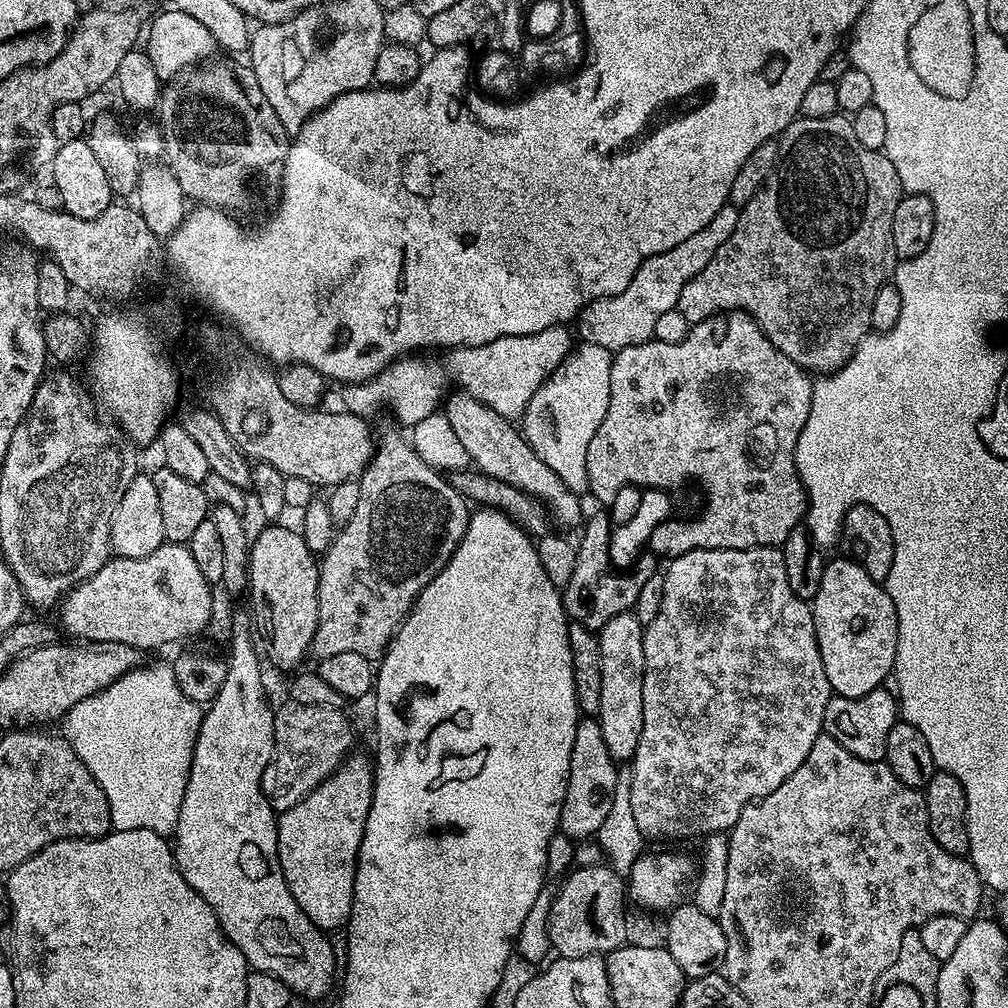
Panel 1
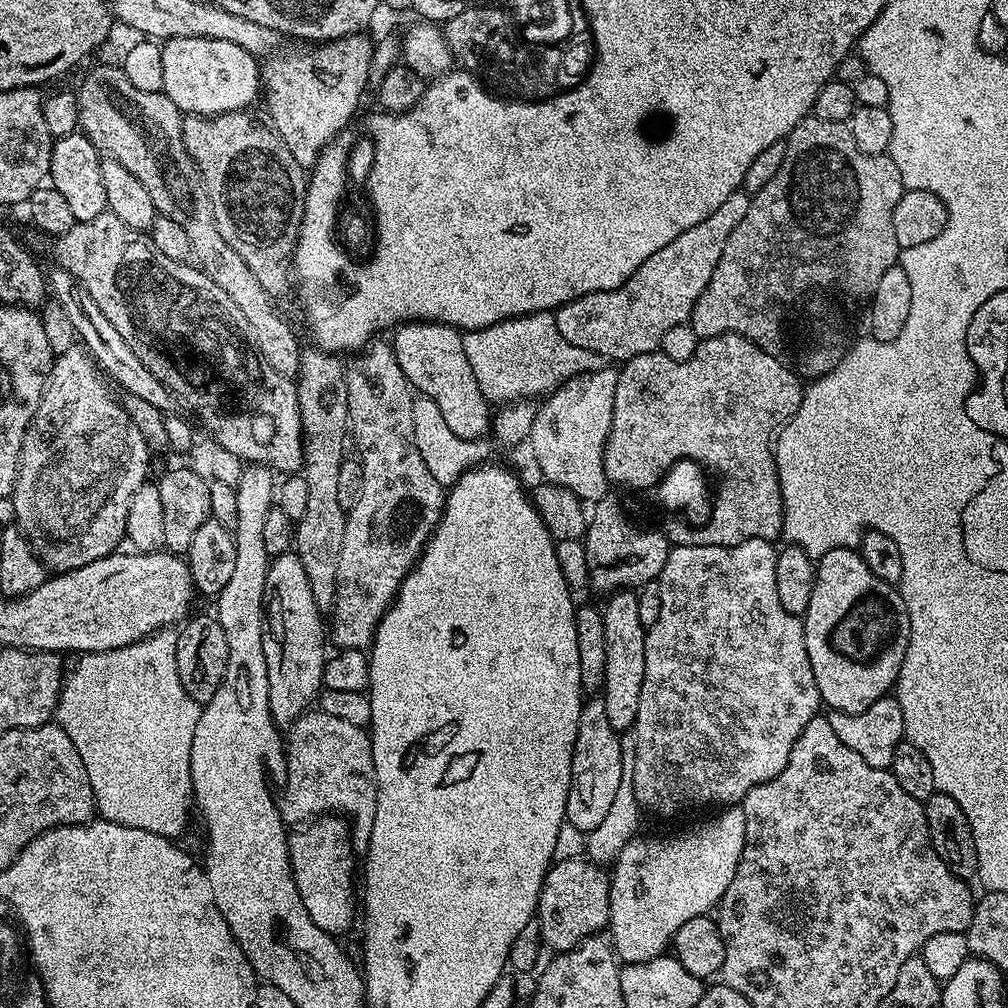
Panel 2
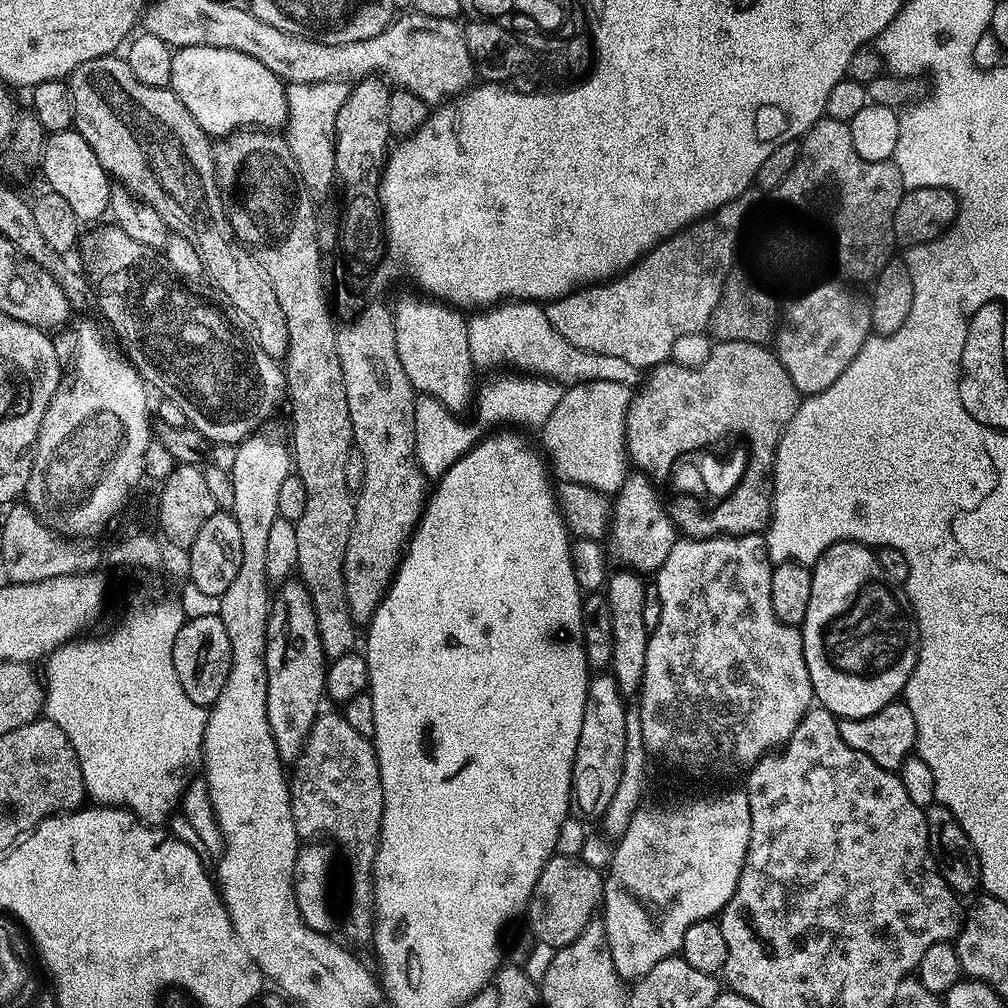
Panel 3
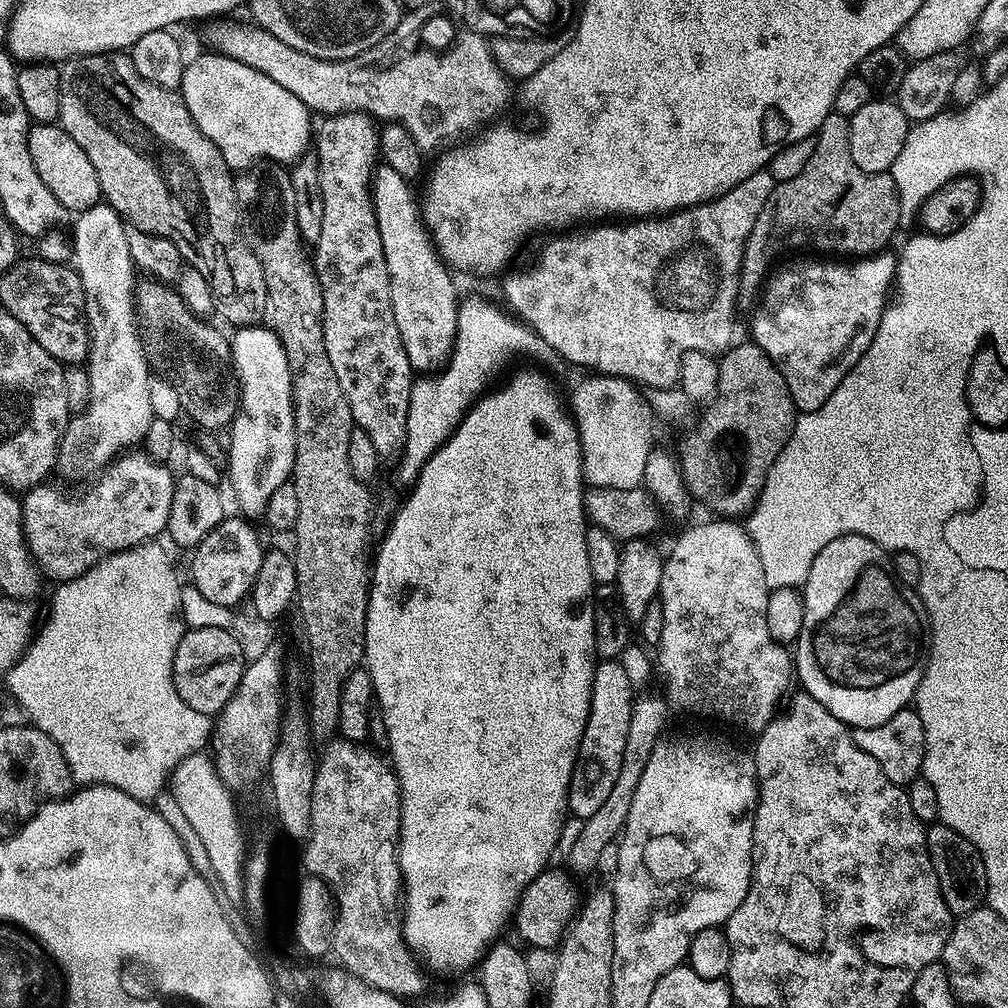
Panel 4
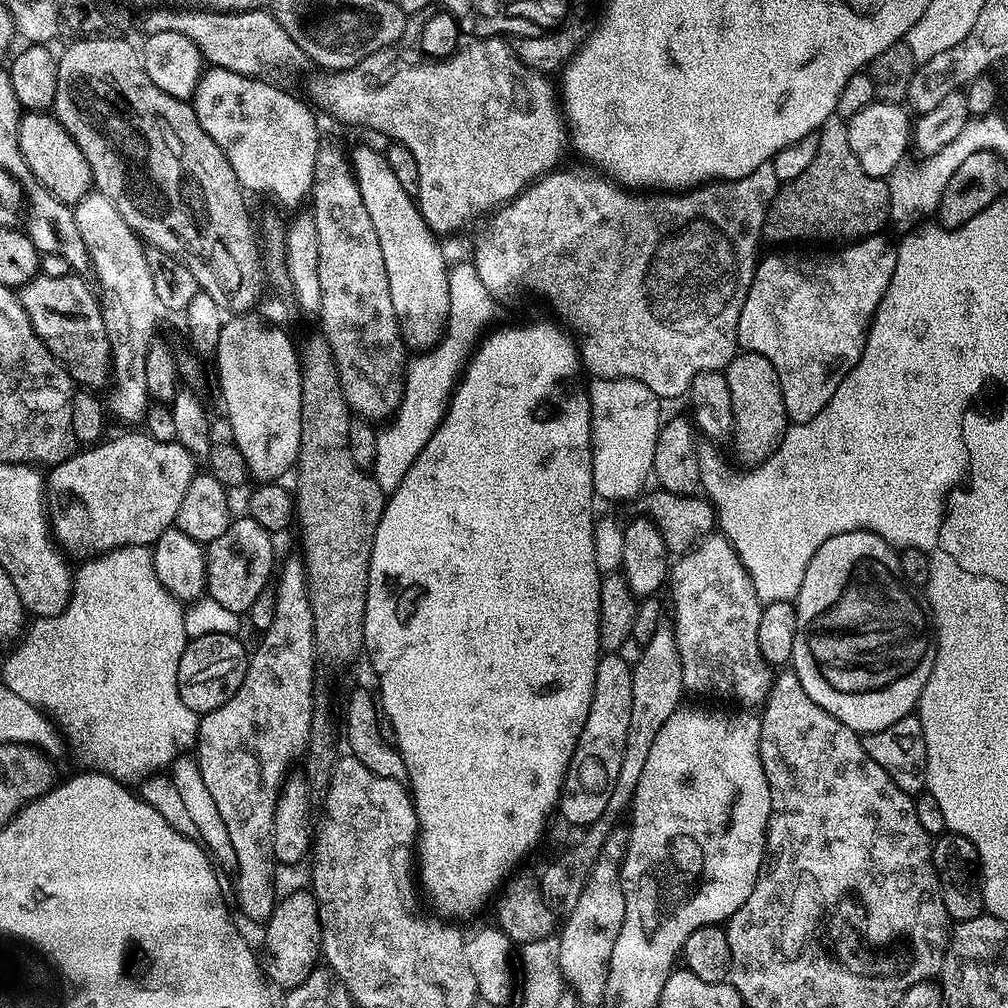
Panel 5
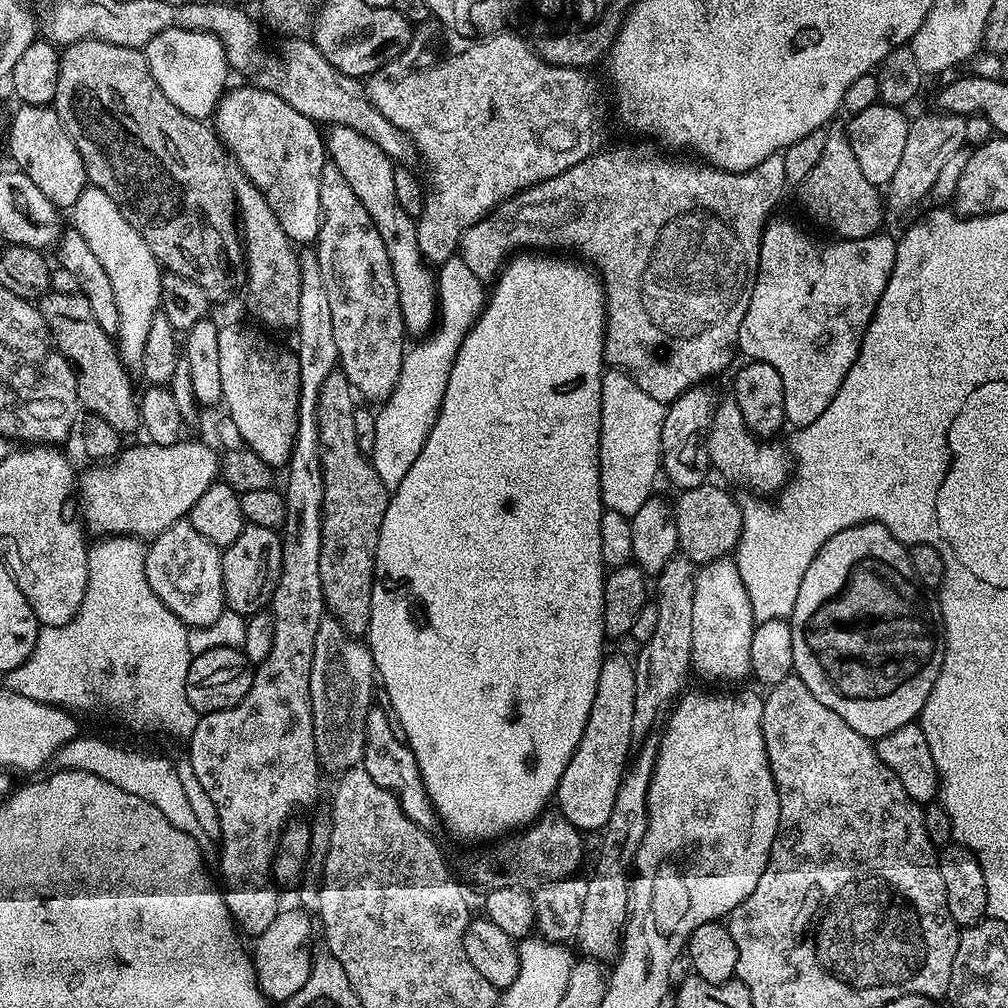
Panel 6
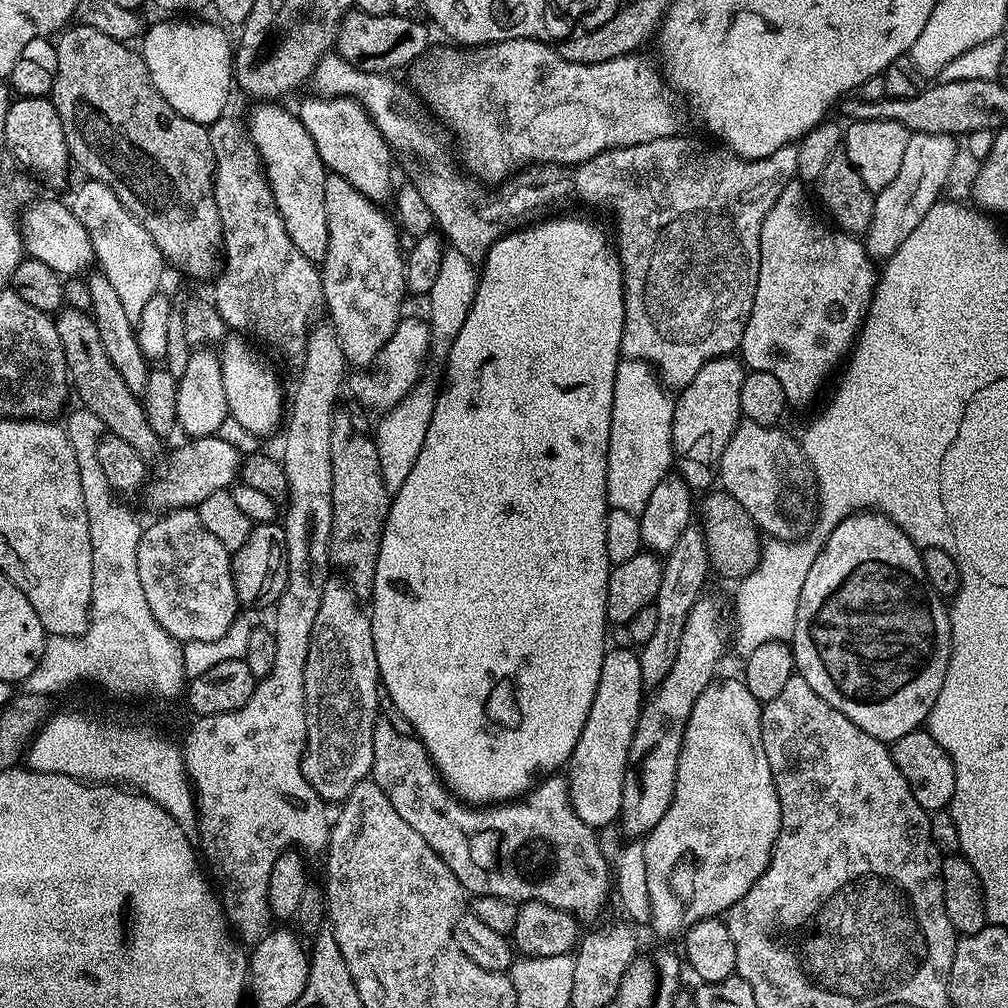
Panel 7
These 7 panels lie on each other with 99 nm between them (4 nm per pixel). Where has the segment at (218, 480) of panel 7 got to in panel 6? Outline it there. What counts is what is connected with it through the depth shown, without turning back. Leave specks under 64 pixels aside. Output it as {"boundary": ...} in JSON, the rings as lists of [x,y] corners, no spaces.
{"boundary":[[[187,438],[181,439],[177,444],[166,446],[143,442],[143,444],[134,445],[133,448],[125,447],[119,456],[107,462],[101,463],[99,466],[88,466],[92,468],[86,469],[85,472],[81,474],[81,476],[80,473],[78,476],[78,496],[80,492],[81,498],[84,499],[85,521],[83,520],[83,523],[86,525],[87,531],[89,533],[100,532],[96,534],[99,534],[101,537],[135,536],[137,538],[153,538],[159,535],[160,532],[166,530],[171,524],[185,519],[194,502],[196,502],[198,498],[200,498],[212,484],[217,483],[218,473],[220,471],[220,462],[218,459],[217,449],[215,447],[213,448],[214,449],[212,449],[208,444],[199,444],[198,441],[187,440]]]}

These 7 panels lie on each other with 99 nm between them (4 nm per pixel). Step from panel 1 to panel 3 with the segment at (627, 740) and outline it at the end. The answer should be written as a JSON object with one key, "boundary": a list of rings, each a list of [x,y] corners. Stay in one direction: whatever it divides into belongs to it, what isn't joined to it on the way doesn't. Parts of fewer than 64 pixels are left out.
{"boundary":[[[633,570],[613,571],[608,577],[606,595],[610,606],[610,619],[614,626],[614,654],[610,665],[610,674],[618,682],[620,691],[625,694],[635,693],[644,682],[646,670],[646,646],[649,632],[642,615],[646,606],[646,594],[649,589],[644,585],[645,577]]]}

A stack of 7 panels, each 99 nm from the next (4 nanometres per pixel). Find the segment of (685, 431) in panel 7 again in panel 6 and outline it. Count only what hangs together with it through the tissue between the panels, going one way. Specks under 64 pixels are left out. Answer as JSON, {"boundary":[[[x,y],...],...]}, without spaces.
{"boundary":[[[697,386],[683,392],[678,399],[672,401],[664,409],[662,422],[662,446],[660,459],[662,472],[676,490],[697,488],[705,483],[706,476],[696,463],[702,460],[702,445],[705,443],[708,430],[712,426],[712,416],[716,413],[718,396],[715,396],[708,386]]]}

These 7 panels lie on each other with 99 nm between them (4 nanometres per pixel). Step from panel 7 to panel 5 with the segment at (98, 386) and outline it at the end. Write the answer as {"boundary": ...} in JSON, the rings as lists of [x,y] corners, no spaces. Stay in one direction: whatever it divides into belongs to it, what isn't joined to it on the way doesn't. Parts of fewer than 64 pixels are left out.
{"boundary":[[[37,274],[25,283],[28,292],[44,292],[44,316],[40,316],[40,320],[31,316],[31,325],[52,356],[64,365],[75,383],[92,390],[99,389],[98,386],[107,383],[111,367],[109,336],[106,334],[105,322],[101,320],[99,299],[94,294],[84,296],[84,300],[68,300],[64,284],[60,284],[60,288],[52,288],[51,278],[56,280],[56,276]]]}

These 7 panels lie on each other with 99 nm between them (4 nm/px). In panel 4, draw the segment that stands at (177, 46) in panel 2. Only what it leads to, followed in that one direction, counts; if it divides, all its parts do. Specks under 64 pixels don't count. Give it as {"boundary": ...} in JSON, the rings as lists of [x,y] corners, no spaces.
{"boundary":[[[211,55],[200,56],[197,60],[189,59],[185,63],[178,91],[190,110],[190,118],[194,118],[198,130],[202,130],[202,134],[206,134],[206,138],[210,138],[210,142],[218,146],[229,168],[243,170],[251,168],[260,161],[275,162],[285,166],[299,161],[300,157],[309,151],[310,141],[314,136],[314,120],[312,124],[310,109],[301,100],[294,98],[290,90],[278,86],[274,78],[266,78],[266,74],[229,56]]]}

